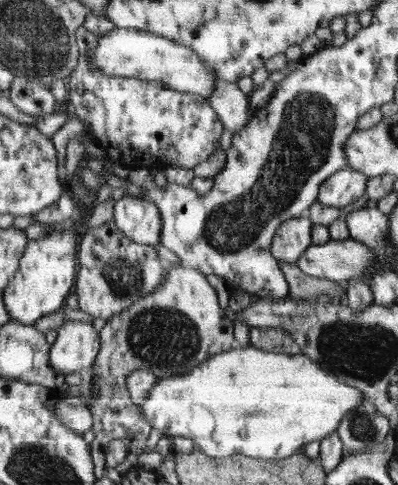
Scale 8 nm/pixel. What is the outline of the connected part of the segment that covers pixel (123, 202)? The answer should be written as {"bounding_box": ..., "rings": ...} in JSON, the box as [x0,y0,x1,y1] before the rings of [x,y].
{"bounding_box":[113,192,163,245],"rings":[[[123,192],[116,202],[113,219],[131,241],[145,245],[161,243],[163,225],[156,202]]]}

